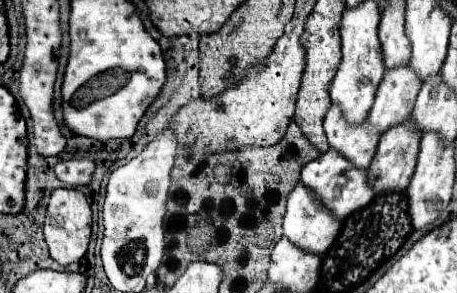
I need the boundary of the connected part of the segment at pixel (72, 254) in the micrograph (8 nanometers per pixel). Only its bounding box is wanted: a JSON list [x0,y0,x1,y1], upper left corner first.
[43,187,91,265]

